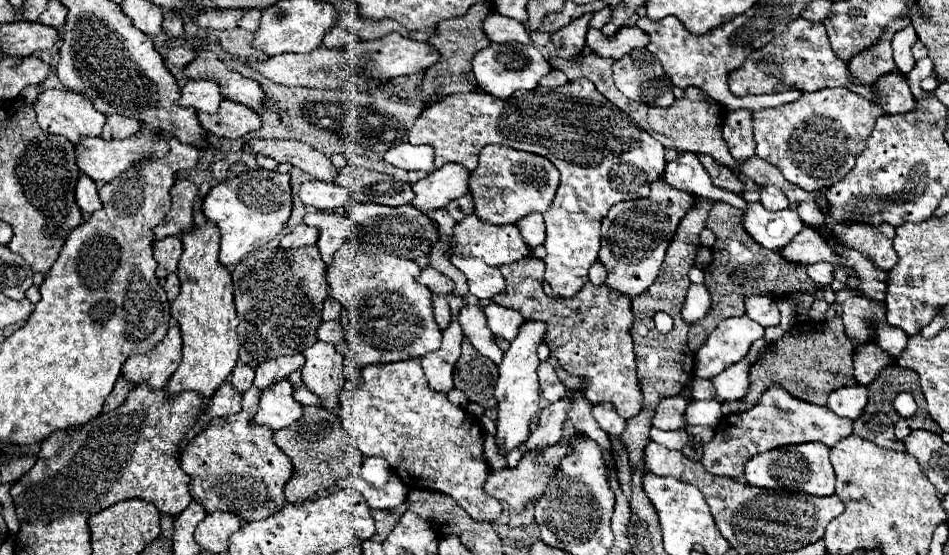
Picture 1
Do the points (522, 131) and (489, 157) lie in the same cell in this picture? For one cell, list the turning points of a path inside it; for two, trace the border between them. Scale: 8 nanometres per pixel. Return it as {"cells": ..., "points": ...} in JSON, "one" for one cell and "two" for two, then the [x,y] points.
{"cells":"two","points":[[471,173],[478,167],[480,152],[487,145],[504,145],[514,150],[545,156],[560,171]]}

